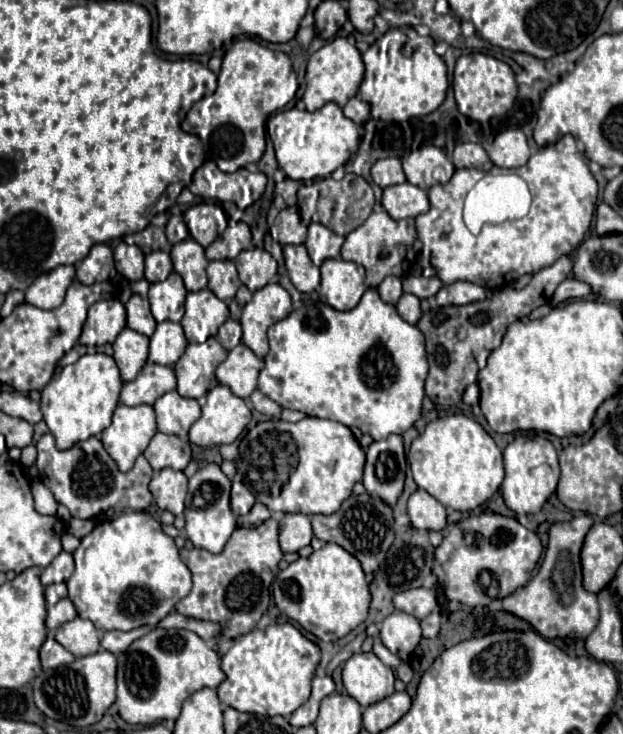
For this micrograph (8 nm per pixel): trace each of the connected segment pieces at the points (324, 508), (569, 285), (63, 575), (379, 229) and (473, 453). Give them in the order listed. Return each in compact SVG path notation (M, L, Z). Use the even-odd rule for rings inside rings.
M304 417L298 423L286 423L284 421L284 425L290 431L290 435L292 435L296 447L298 447L298 465L290 473L288 481L282 485L280 495L272 501L272 505L266 505L266 507L270 511L304 513L304 515L316 515L316 513L332 515L332 513L336 513L336 509L340 509L342 501L346 501L352 495L352 487L362 479L362 471L364 471L364 451L362 451L362 447L358 445L352 431L338 421Z
M564 279L564 281L556 287L556 291L554 291L550 303L552 303L552 305L558 305L558 303L562 303L562 301L580 299L580 297L588 297L588 295L592 295L592 291L590 291L590 287L588 287L586 283L576 281L576 279Z
M62 551L60 555L54 557L52 565L48 565L42 571L42 585L52 585L52 583L64 583L68 581L68 577L74 573L74 559L72 553Z
M374 211L358 229L346 235L346 241L342 245L342 259L362 265L366 269L366 285L378 287L384 277L388 275L404 277L410 271L412 257L414 257L414 251L412 251L414 241L416 241L414 219L396 221L386 211Z
M446 415L426 425L424 433L420 433L408 451L408 463L414 475L414 481L420 489L428 491L436 497L444 507L452 507L456 511L472 511L484 501L488 501L504 479L504 465L502 465L502 451L494 443L494 439L484 431L480 423L466 415Z

